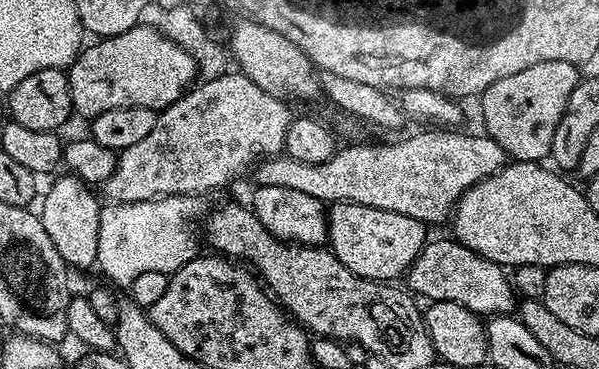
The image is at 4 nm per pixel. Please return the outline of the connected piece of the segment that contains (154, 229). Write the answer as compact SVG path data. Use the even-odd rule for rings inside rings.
M174 194L168 198L154 198L144 202L117 202L107 204L99 211L101 228L97 232L97 270L100 270L108 283L116 287L130 288L137 276L144 272L161 272L168 276L180 270L193 256L191 237L195 234L195 222L204 217L204 199L194 194Z

